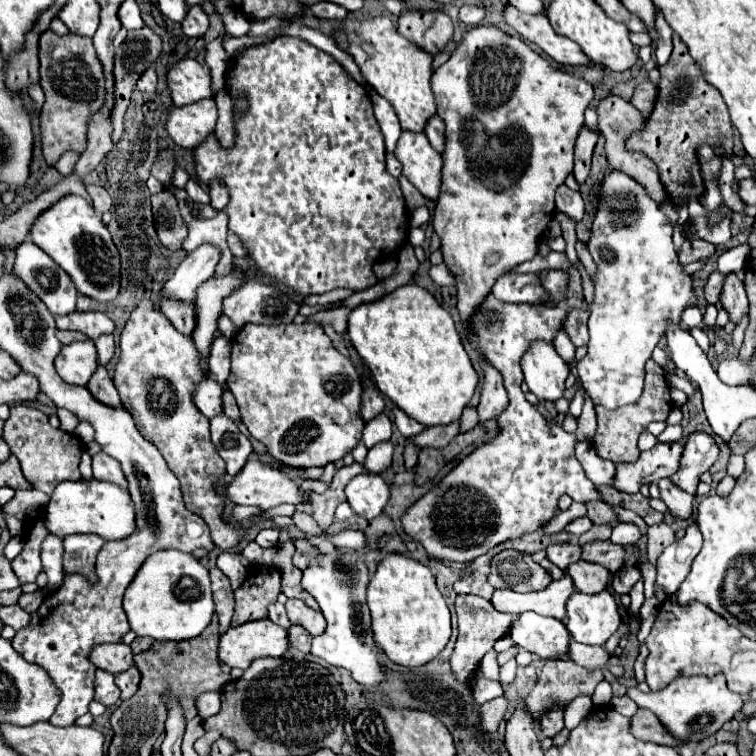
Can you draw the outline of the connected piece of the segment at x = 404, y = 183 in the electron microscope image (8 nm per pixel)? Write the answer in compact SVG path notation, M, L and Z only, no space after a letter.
M399 176L399 184L401 184L401 190L403 190L403 196L405 196L405 202L407 202L407 208L409 210L415 210L419 206L425 206L423 194L419 194L419 190L405 176Z

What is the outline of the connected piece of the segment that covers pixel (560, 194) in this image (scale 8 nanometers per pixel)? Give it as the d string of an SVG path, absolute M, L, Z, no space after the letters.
M565 184L557 188L555 204L557 204L559 212L565 212L565 214L569 214L575 220L581 220L583 214L585 214L585 204L583 204L581 194L575 192L575 190L571 190L571 188L567 188Z

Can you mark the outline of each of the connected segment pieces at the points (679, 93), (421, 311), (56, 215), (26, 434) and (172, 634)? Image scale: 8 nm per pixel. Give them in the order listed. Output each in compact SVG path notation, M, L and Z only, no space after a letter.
M673 36L673 52L665 66L659 68L659 96L651 116L647 118L647 126L643 132L631 136L625 144L629 152L643 152L657 166L661 184L667 196L675 202L699 200L705 192L701 166L697 158L697 150L707 144L715 146L721 142L727 156L733 156L733 124L729 118L729 110L721 98L721 94L703 80L695 60L689 56L687 46Z
M413 282L351 310L347 334L371 370L377 388L407 416L425 426L457 420L477 388L479 376L463 348L451 314L429 290Z
M63 196L41 212L29 230L29 238L71 276L81 294L99 302L109 302L119 294L119 252L101 218L81 196Z
M25 404L11 406L11 416L5 420L3 438L9 444L11 452L19 458L23 476L33 488L51 496L55 486L61 484L63 480L81 478L81 474L79 474L79 462L81 462L81 454L83 454L81 440L75 434L67 434L59 428L53 428L49 424L49 418L45 412L41 412L37 408L29 408Z
M179 550L151 554L123 594L123 610L137 636L155 640L189 640L199 636L213 618L211 580L207 568L193 556Z

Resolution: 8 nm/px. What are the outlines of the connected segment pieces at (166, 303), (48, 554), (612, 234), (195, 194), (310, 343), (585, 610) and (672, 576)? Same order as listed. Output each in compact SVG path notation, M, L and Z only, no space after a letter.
M163 300L161 312L169 318L169 322L185 336L191 336L195 330L195 308L193 304L175 304L173 300Z
M47 536L43 542L43 552L41 552L41 562L43 562L43 572L47 574L47 586L57 586L63 582L65 570L63 570L63 538L59 536Z
M611 172L611 176L603 180L603 204L599 204L597 208L597 216L591 226L591 238L587 242L587 248L597 264L597 274L593 278L595 302L591 306L589 318L589 352L581 362L577 362L579 380L587 390L591 402L607 410L617 410L639 400L645 376L643 366L651 358L653 348L663 336L665 324L679 322L683 308L689 304L697 304L691 278L683 272L683 266L675 254L671 240L673 228L669 220L645 194L641 184L635 184L633 188L619 188L615 186L617 178L619 176Z
M191 178L191 180L187 182L185 190L187 190L187 194L189 194L189 196L191 196L195 202L209 204L209 194L207 194L207 192L205 192L205 190L203 190L199 184L197 184L197 180L193 180L193 178Z
M245 324L237 336L231 342L231 374L227 380L227 388L233 392L237 406L241 410L241 422L249 428L251 436L263 442L271 456L277 458L283 464L289 466L299 466L299 468L309 468L309 466L325 466L329 462L341 460L345 454L349 454L359 442L361 442L361 432L363 432L363 418L359 416L359 402L361 402L361 378L355 366L347 356L343 356L331 342L331 338L325 334L325 330L319 324L281 324L281 326L255 326L255 324Z
M607 590L599 594L573 592L567 602L567 630L573 640L601 646L613 636L621 624L617 602Z
M693 522L687 526L687 534L681 540L675 540L663 550L657 560L657 584L663 584L663 590L675 594L679 584L685 580L691 560L699 554L703 544L703 534Z

